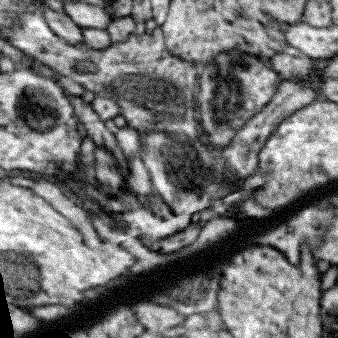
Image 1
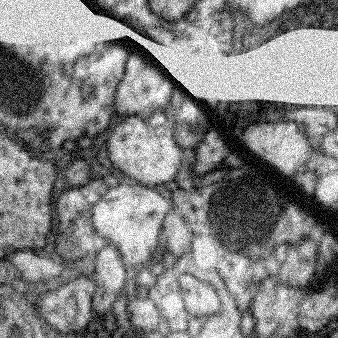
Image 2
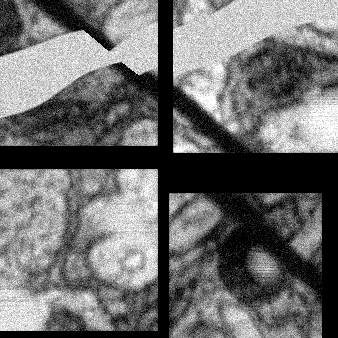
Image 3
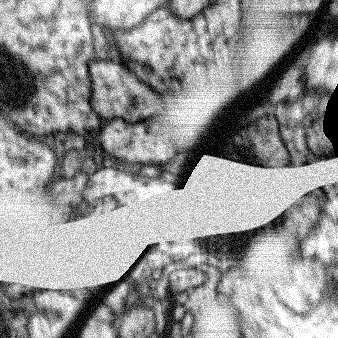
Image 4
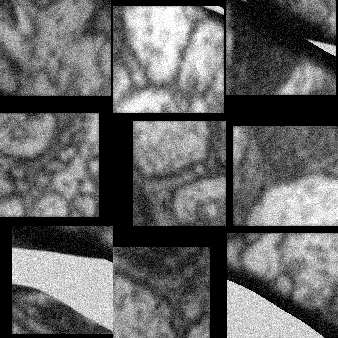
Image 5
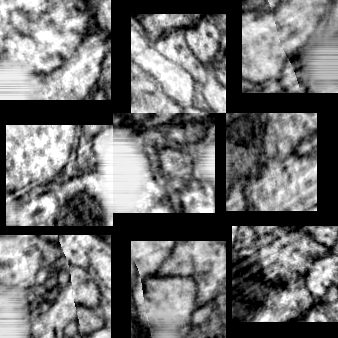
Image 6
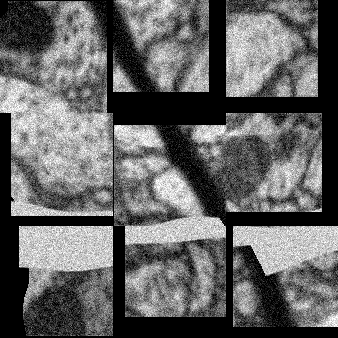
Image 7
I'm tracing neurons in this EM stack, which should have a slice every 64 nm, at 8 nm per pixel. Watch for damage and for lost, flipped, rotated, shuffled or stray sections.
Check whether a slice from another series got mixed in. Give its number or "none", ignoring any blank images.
1

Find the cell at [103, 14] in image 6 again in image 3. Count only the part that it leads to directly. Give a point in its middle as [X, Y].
[100, 2]

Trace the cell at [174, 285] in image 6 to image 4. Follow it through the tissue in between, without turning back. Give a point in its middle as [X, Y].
[119, 95]

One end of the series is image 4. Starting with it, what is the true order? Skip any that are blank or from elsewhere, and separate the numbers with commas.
4, 2, 7, 5, 3, 6

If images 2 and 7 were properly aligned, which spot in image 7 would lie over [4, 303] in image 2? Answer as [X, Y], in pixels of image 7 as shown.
[99, 317]

